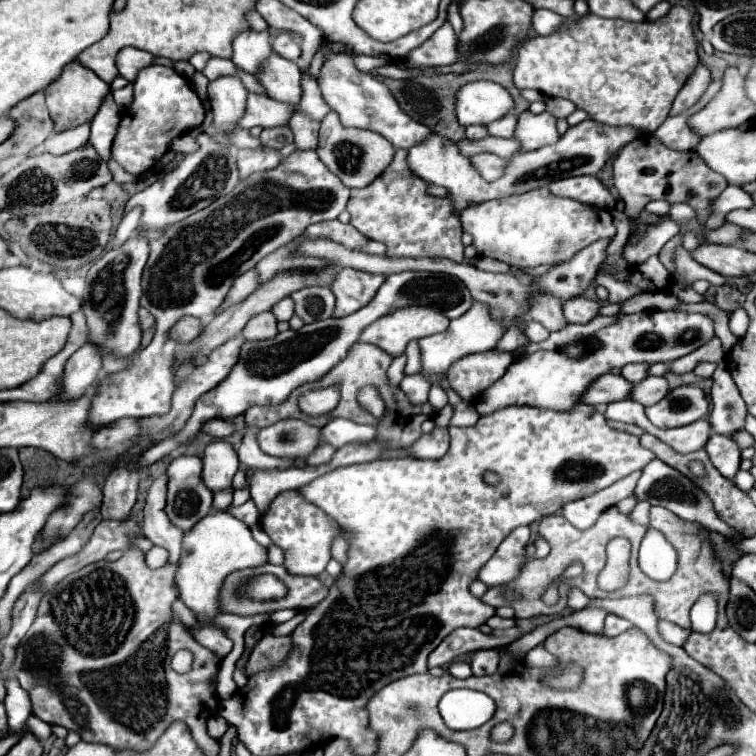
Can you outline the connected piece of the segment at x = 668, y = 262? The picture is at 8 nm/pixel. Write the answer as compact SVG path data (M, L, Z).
M680 234L672 238L664 245L659 254L660 261L662 261L662 264L670 271L671 275L674 273L674 251L676 250L676 247L682 244L682 237L683 235Z

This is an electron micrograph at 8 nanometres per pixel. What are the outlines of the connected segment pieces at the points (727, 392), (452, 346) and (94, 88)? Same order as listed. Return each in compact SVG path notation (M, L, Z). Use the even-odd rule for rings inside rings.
M724 361L718 363L712 375L712 381L710 397L711 402L714 403L714 411L708 415L708 421L714 433L730 435L744 427L746 403L742 401L738 387L732 381Z
M474 303L462 317L450 321L450 327L446 331L442 331L438 335L424 337L424 339L418 341L420 343L420 349L422 349L422 373L434 375L434 377L430 377L430 381L436 383L436 379L440 375L444 375L446 369L454 361L458 361L460 357L464 357L468 353L480 353L480 351L494 349L502 335L504 335L502 321L490 317L490 309L486 309L486 305Z
M72 61L70 65L66 65L62 75L44 89L48 111L54 119L54 129L66 131L66 129L82 125L86 121L92 121L92 117L96 115L96 111L108 91L110 91L110 85L104 83L94 71L84 67L80 61Z

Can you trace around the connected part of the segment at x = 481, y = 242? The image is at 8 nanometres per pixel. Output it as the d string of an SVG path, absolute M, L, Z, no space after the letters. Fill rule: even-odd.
M536 189L522 195L472 205L462 211L460 221L464 231L474 237L478 255L530 269L568 261L586 245L598 239L614 237L616 233L610 211L558 197L548 189Z

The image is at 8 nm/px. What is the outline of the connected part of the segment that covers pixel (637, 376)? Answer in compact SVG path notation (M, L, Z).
M630 363L630 365L622 367L622 377L632 383L640 383L642 379L648 377L648 369L650 369L650 365L646 365L646 363Z

